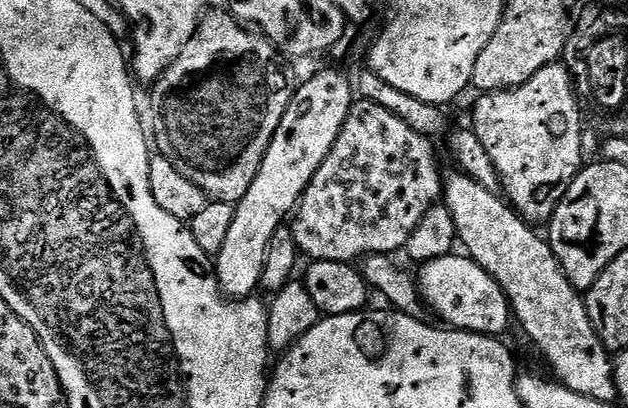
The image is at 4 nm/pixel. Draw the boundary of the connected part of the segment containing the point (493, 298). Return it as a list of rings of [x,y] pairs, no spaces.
[[[462,253],[436,257],[421,264],[416,271],[416,282],[422,292],[422,301],[431,312],[439,315],[447,328],[471,331],[477,335],[501,335],[512,327],[512,312],[500,285],[476,261]]]

